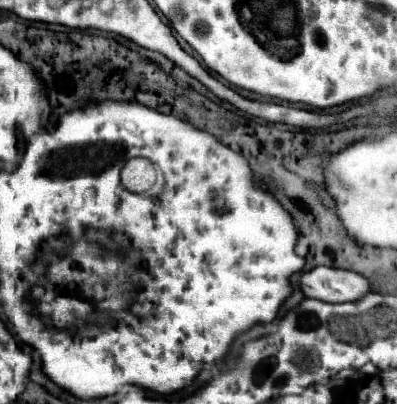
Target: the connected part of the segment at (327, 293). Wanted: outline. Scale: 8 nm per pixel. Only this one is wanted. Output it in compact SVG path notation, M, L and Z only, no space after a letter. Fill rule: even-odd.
M316 266L300 278L302 292L322 302L356 302L370 292L370 282L352 270Z

